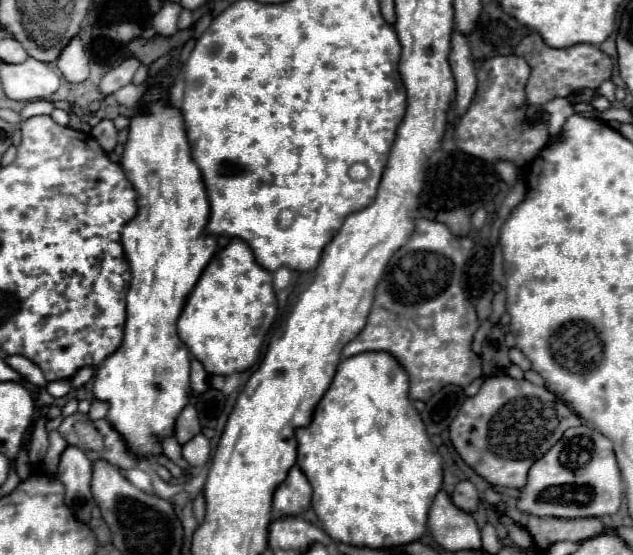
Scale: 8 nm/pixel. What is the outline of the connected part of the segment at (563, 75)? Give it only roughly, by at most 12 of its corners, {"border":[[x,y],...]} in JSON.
{"border":[[525,36],[515,54],[531,66],[527,100],[553,98],[611,78],[593,44],[551,48]]}

